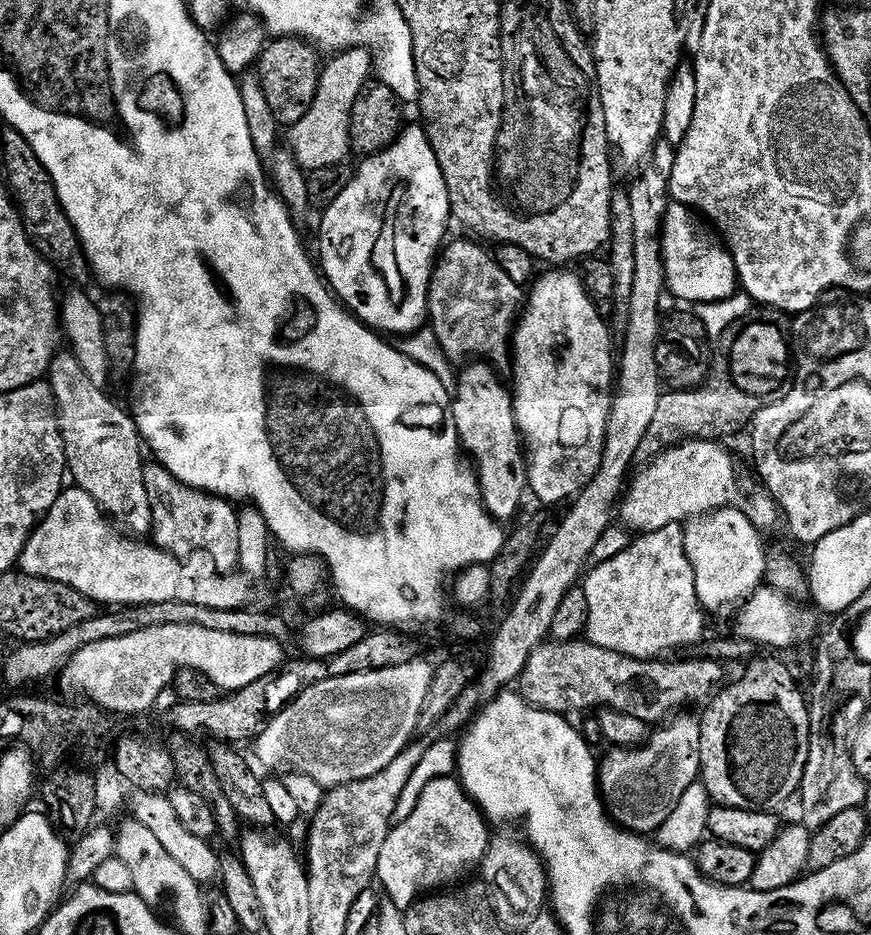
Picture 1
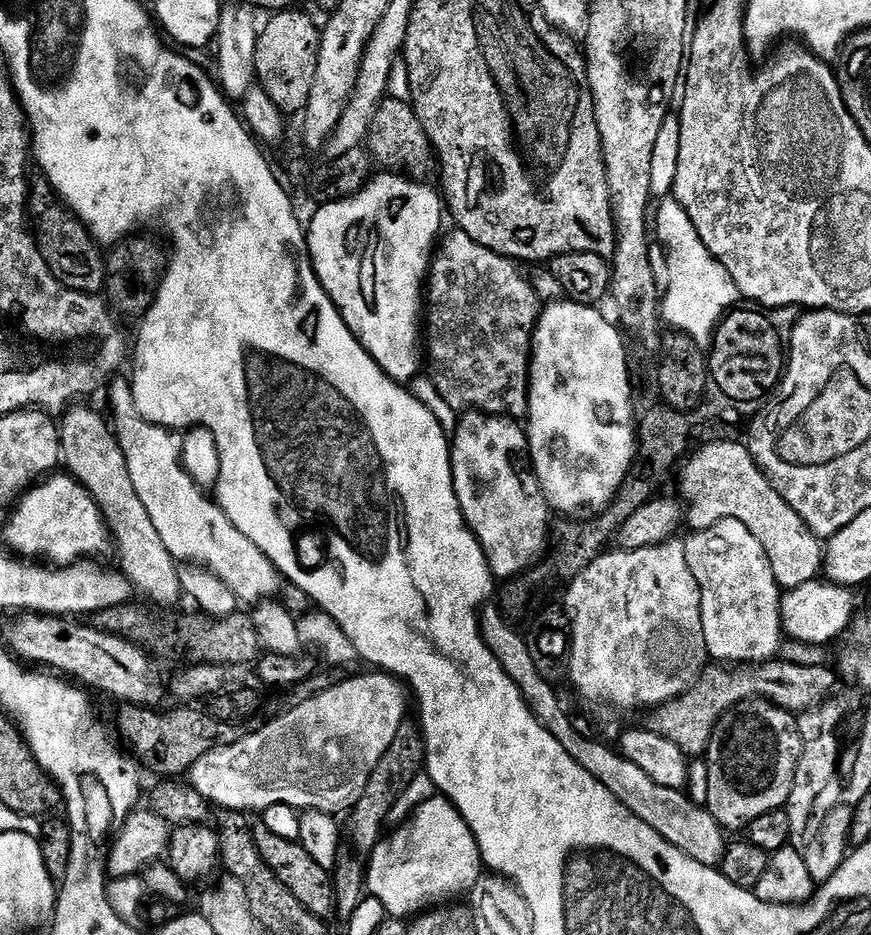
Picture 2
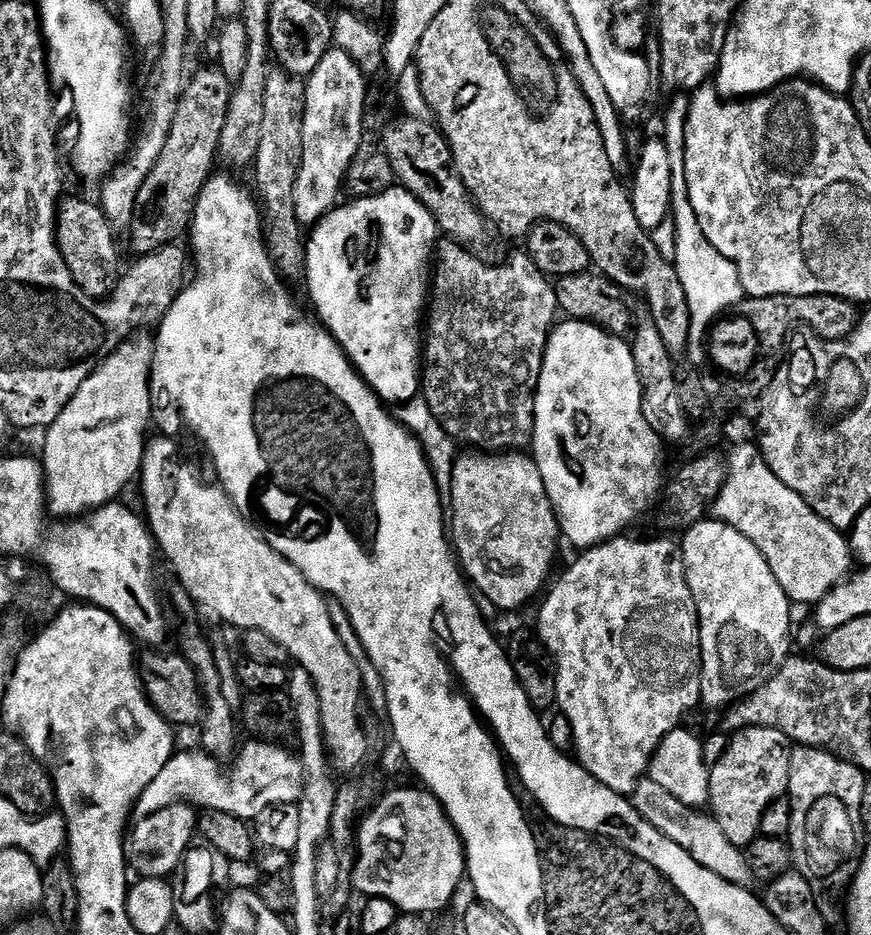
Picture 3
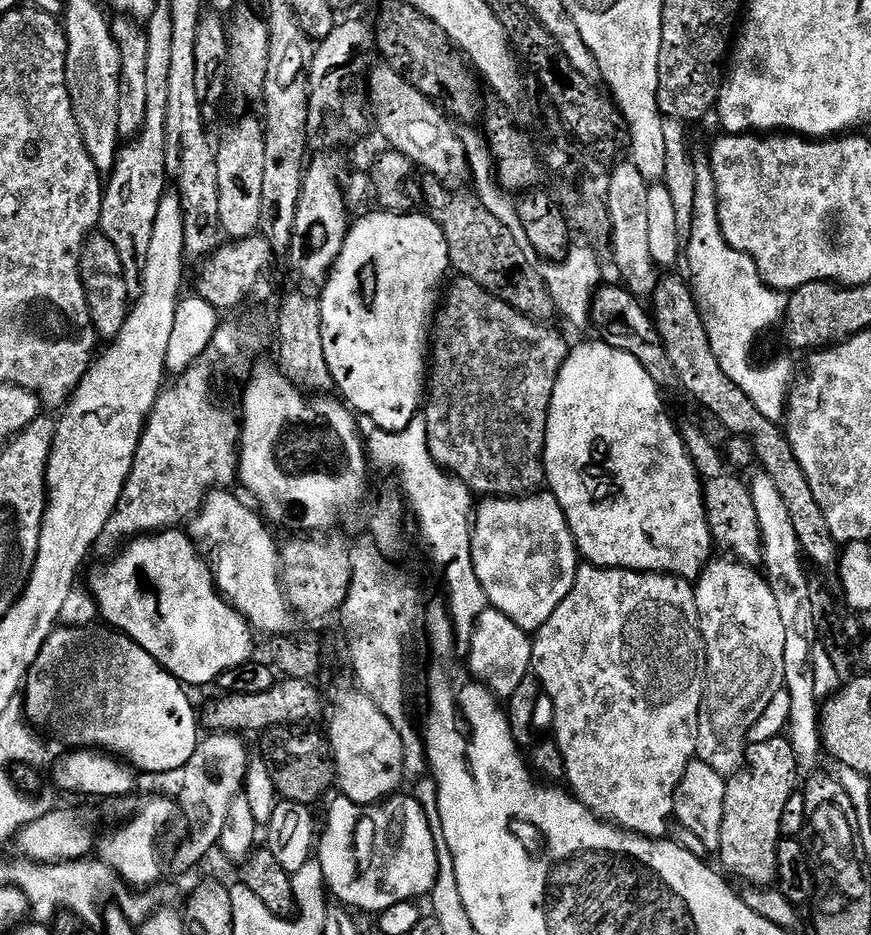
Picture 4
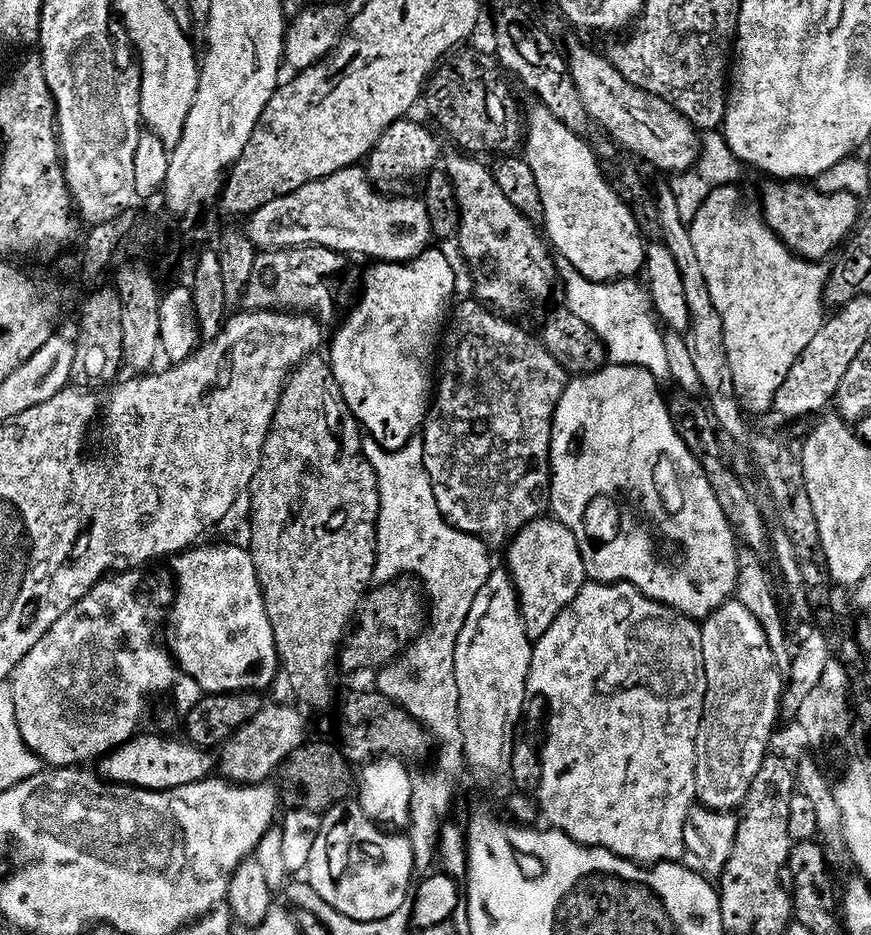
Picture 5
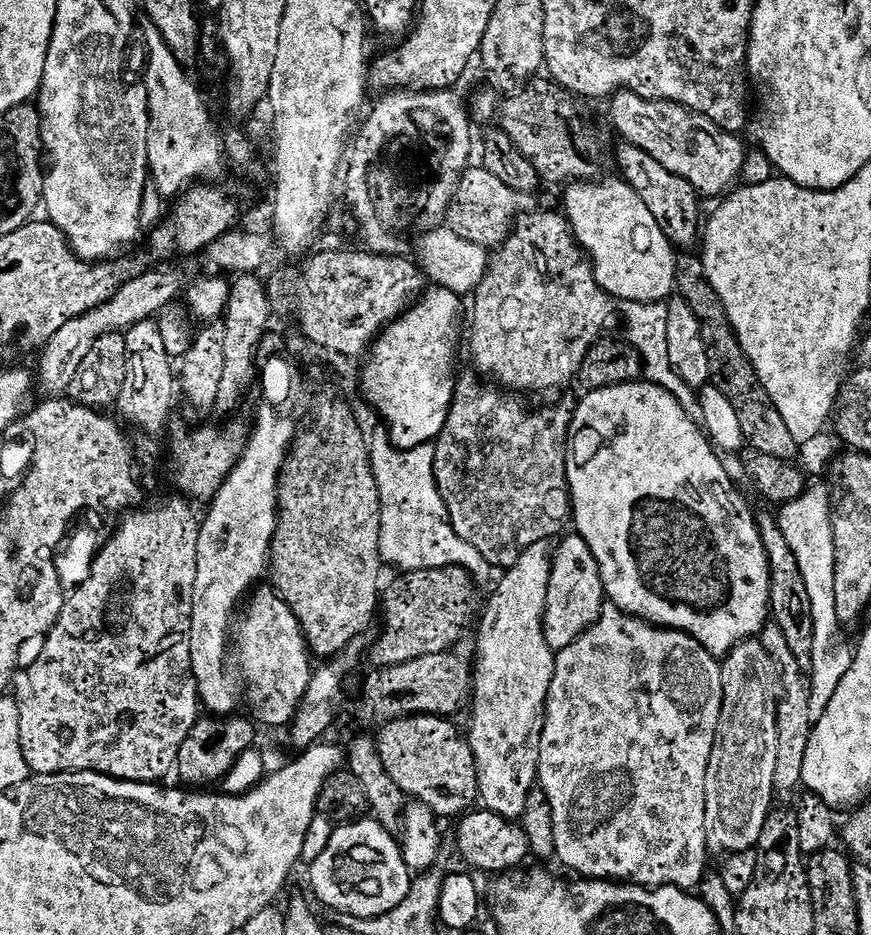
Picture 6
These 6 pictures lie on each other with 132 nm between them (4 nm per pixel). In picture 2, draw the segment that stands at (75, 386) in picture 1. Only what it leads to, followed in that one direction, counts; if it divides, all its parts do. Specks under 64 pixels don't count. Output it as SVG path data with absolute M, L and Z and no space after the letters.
M82 405L69 407L60 420L63 463L65 466L67 464L67 471L91 493L102 509L116 550L120 552L121 562L118 566L121 573L130 579L139 593L142 591L152 599L153 605L176 604L182 600L177 561L173 560L170 550L166 550L162 538L158 538L158 530L154 530L154 522L134 489L126 458L111 425L96 411Z

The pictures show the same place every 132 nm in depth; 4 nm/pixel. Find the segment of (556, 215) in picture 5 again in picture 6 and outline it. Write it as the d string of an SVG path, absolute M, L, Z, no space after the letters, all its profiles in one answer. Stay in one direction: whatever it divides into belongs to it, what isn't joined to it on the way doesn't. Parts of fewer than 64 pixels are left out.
M625 180L572 182L564 192L563 215L578 245L587 254L593 272L605 293L620 302L661 303L673 295L676 252L654 222L654 214Z

